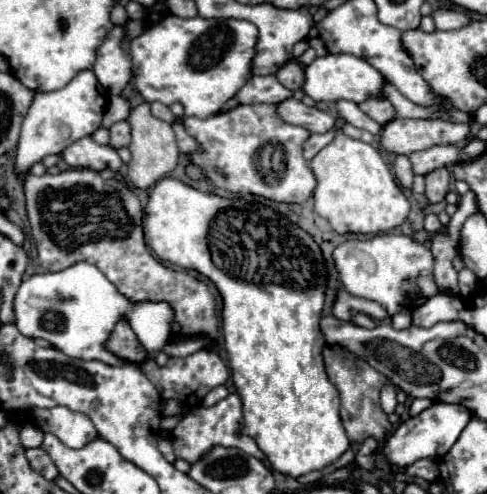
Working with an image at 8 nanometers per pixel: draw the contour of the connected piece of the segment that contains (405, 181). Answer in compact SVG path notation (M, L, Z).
M397 155L395 157L395 165L393 165L393 169L395 169L395 177L397 177L397 181L403 185L403 187L411 187L411 183L413 183L413 169L411 169L411 161L409 161L409 157L407 155Z

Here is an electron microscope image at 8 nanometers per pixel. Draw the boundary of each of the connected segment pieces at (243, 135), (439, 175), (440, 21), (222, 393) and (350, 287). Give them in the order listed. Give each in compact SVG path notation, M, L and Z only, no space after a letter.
M237 105L231 111L219 111L207 119L187 117L183 121L187 133L201 145L201 151L189 153L189 161L197 165L205 177L231 193L253 193L271 201L305 203L315 191L315 175L303 159L303 143L311 135L303 127L283 123L275 115L277 105Z
M439 167L425 175L425 183L427 183L425 197L429 199L429 203L441 203L445 199L445 193L449 191L451 173L447 167Z
M437 9L437 11L433 11L431 17L433 17L437 29L441 29L441 31L459 29L459 27L469 23L469 17L465 13L459 13L459 11L453 11L453 9Z
M215 387L215 389L211 389L209 393L207 393L207 397L203 399L203 405L215 405L217 401L221 401L221 399L225 399L229 395L229 391L227 391L227 387Z
M377 235L367 241L345 241L335 249L333 257L345 291L381 303L389 315L409 311L407 301L417 295L431 297L437 293L431 251L407 235Z

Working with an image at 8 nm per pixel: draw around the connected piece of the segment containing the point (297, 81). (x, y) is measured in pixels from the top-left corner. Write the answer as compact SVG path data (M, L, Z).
M289 61L277 71L277 79L291 91L297 91L305 83L305 65L299 61Z

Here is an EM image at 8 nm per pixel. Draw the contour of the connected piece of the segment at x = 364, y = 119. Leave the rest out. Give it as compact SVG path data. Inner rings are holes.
M341 99L341 101L335 103L335 109L337 109L339 117L343 117L347 123L351 123L351 125L355 125L359 129L365 129L365 131L369 131L373 135L377 135L381 131L381 125L375 123L371 117L367 117L353 101L343 101Z

